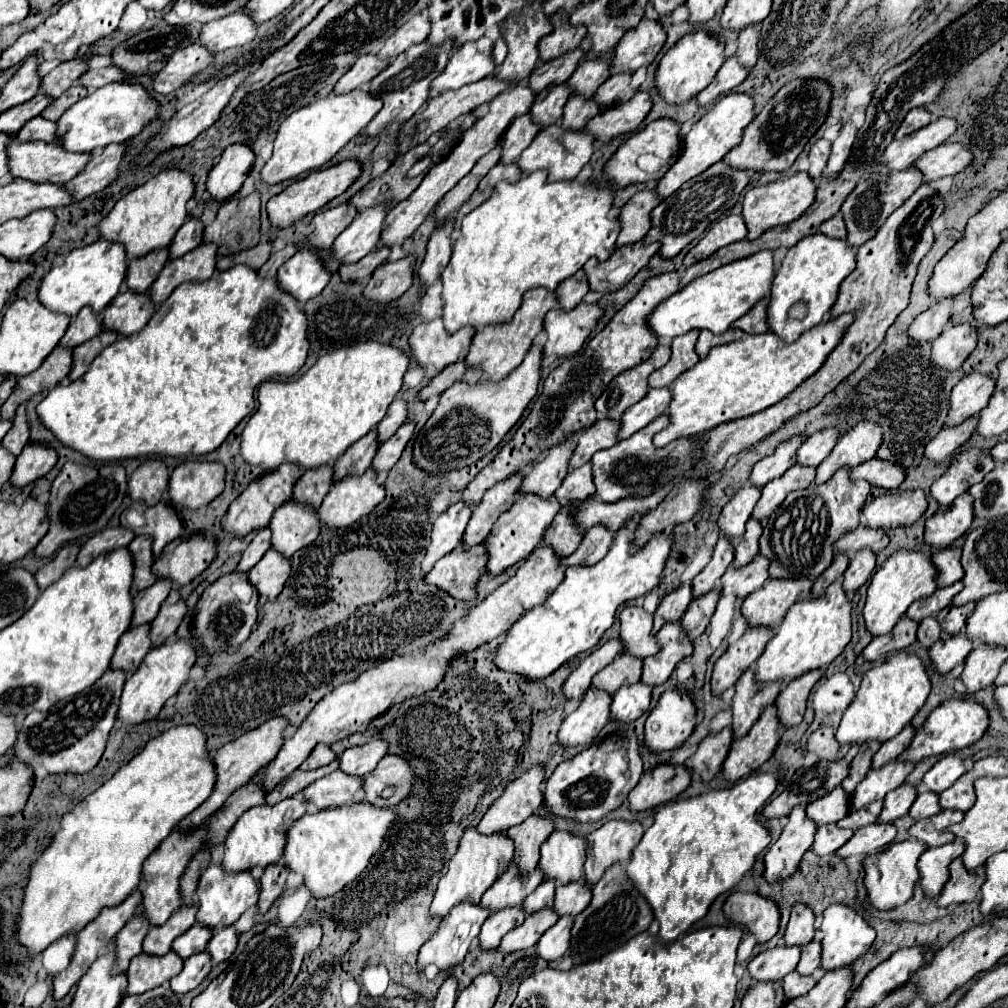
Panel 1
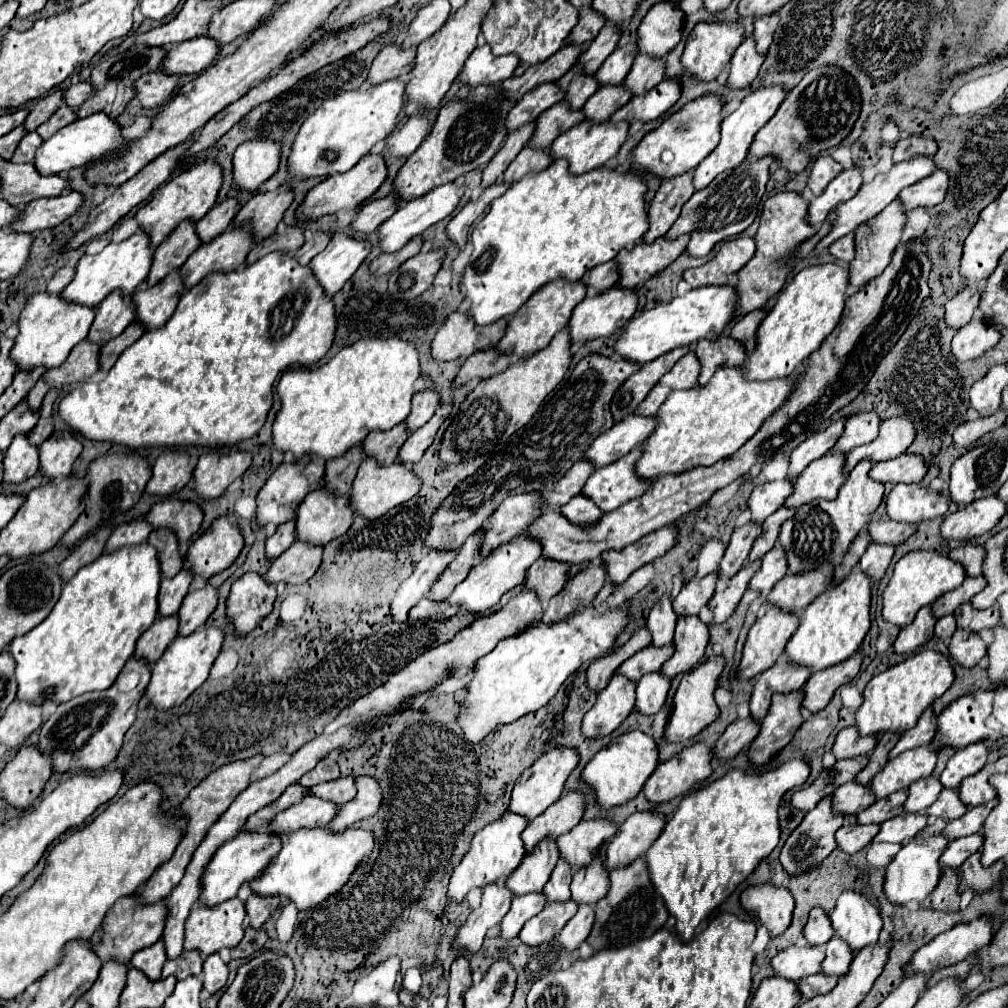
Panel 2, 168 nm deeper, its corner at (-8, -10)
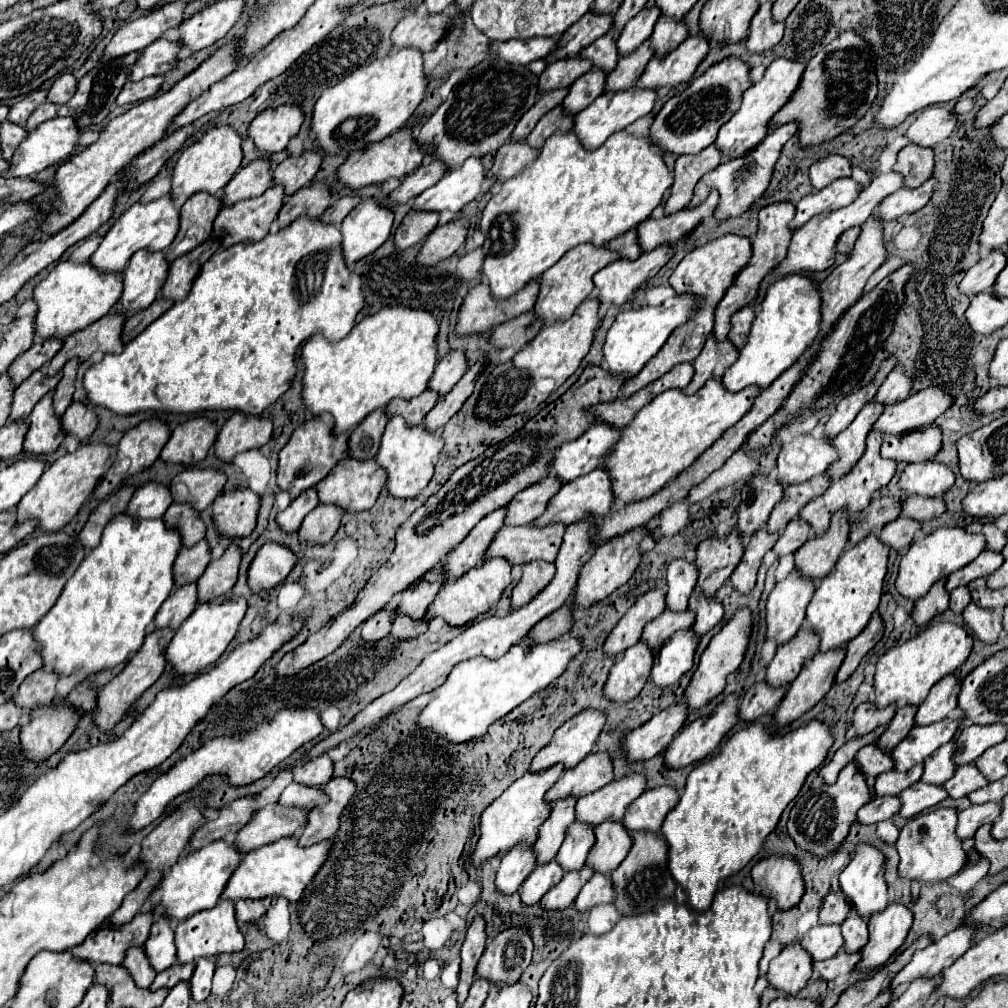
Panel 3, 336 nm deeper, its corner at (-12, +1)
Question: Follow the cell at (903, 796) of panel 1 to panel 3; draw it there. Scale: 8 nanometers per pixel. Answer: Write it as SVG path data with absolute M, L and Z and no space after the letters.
M954 741L942 745L932 757L926 757L920 781L926 781L928 785L944 785L944 781L948 781L956 771L956 767L952 765L952 749Z

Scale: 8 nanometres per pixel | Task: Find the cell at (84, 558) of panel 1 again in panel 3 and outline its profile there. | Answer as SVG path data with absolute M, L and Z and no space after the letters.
M146 483L130 499L126 515L132 519L160 519L170 505L172 497L168 487L158 483Z

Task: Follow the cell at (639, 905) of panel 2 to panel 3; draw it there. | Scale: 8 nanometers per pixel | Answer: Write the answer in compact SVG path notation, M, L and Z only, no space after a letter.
M634 833L632 837L632 849L628 851L626 859L618 865L618 869L612 873L612 885L616 891L614 905L624 917L636 917L642 913L652 911L660 901L666 901L674 895L676 883L672 881L672 875L668 873L668 847L664 845L664 839L660 833Z

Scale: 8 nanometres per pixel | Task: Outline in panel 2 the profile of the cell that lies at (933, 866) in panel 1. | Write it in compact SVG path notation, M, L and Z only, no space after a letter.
M976 832L972 836L962 836L962 838L952 840L948 844L948 848L944 850L944 854L940 858L940 864L958 868L968 856L972 856L974 852L978 852L982 848L982 842L984 842L984 834L982 832Z

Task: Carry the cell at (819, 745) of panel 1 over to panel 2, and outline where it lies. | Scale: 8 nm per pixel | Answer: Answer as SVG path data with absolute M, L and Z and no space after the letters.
M848 726L838 732L832 752L836 754L838 760L864 756L876 746L876 742L878 742L878 736L860 736L860 732L856 732L856 726Z

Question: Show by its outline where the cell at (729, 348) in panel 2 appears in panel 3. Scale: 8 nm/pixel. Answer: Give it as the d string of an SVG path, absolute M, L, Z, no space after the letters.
M714 333L708 335L702 353L694 359L694 377L686 387L686 393L696 393L708 377L722 377L724 371L736 363L738 349L730 339L718 341Z

